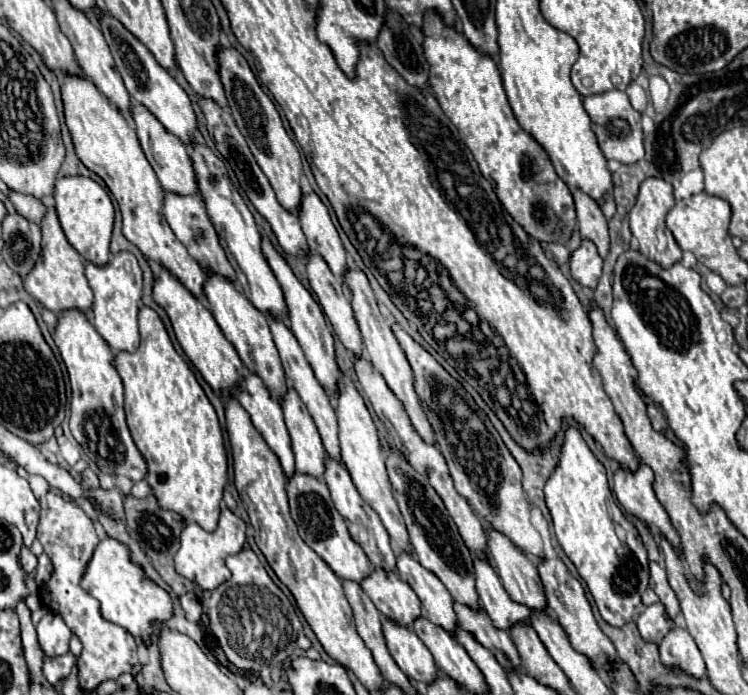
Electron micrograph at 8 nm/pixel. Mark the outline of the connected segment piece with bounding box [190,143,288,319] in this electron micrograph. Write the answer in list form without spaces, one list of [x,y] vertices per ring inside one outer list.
[[[198,143],[198,151],[190,151],[190,157],[194,159],[194,171],[198,175],[198,187],[200,187],[206,211],[216,227],[216,233],[226,251],[226,257],[230,259],[234,271],[236,271],[236,281],[240,283],[242,293],[268,319],[270,317],[284,319],[288,313],[288,307],[284,301],[282,287],[280,287],[278,279],[274,277],[266,257],[262,255],[262,249],[260,249],[262,237],[260,237],[258,225],[256,225],[252,213],[248,211],[244,199],[240,197],[240,193],[230,183],[230,177],[228,177],[228,171],[226,171],[222,159],[218,159],[204,143]]]

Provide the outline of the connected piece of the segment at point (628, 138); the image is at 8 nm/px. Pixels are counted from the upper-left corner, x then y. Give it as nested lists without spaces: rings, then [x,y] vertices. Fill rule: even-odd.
[[[610,89],[600,95],[590,95],[584,99],[584,109],[592,119],[592,131],[596,133],[598,145],[606,159],[616,159],[618,163],[636,163],[644,157],[640,113],[630,105],[630,99],[624,91]]]

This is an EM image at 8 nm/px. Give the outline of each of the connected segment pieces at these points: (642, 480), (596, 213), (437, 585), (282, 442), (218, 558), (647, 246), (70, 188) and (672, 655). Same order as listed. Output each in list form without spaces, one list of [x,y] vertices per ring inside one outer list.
[[[642,461],[636,471],[628,471],[622,467],[614,471],[614,493],[620,505],[628,513],[640,517],[644,523],[654,525],[656,531],[662,531],[662,535],[666,535],[672,545],[678,545],[678,533],[674,531],[662,503],[656,499],[652,483],[654,473]]]
[[[574,189],[574,203],[576,203],[576,213],[578,213],[578,227],[584,239],[594,241],[594,245],[598,247],[600,255],[606,255],[606,243],[608,239],[608,223],[606,217],[600,209],[600,205],[586,195],[580,189]]]
[[[412,555],[398,557],[398,575],[420,597],[422,615],[456,637],[458,619],[454,613],[454,601],[450,599],[446,587],[442,587],[442,581],[436,575],[430,575],[430,571],[426,571]]]
[[[250,373],[238,385],[238,401],[248,411],[252,425],[258,429],[258,433],[264,437],[268,447],[280,459],[286,477],[292,477],[294,453],[292,453],[288,429],[284,425],[280,403],[274,403],[274,399],[270,399],[270,393],[266,391],[266,387],[262,387],[262,381],[254,373]]]
[[[222,503],[222,511],[220,511],[220,521],[218,521],[218,527],[216,531],[204,531],[198,523],[188,523],[186,529],[182,531],[182,537],[180,537],[180,549],[174,557],[174,565],[176,565],[176,571],[186,577],[186,579],[194,579],[202,589],[206,591],[212,591],[214,587],[218,587],[222,581],[230,579],[230,571],[224,563],[226,555],[234,555],[238,553],[242,547],[244,547],[244,541],[246,541],[246,525],[240,517],[236,517],[228,507],[226,503]]]
[[[648,177],[642,181],[636,203],[630,211],[630,229],[632,235],[638,239],[638,249],[648,257],[654,259],[656,263],[662,263],[662,267],[670,267],[676,261],[682,259],[682,249],[678,247],[676,239],[664,225],[666,213],[674,207],[674,195],[672,195],[672,185],[660,177]]]
[[[60,177],[56,181],[56,213],[60,225],[66,233],[70,245],[90,263],[108,263],[110,261],[110,235],[114,225],[114,205],[104,187],[100,187],[90,177]]]
[[[674,629],[660,641],[660,657],[666,667],[678,667],[690,675],[704,677],[704,659],[686,629]]]

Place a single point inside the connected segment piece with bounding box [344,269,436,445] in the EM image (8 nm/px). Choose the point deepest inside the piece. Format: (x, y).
(382, 349)

